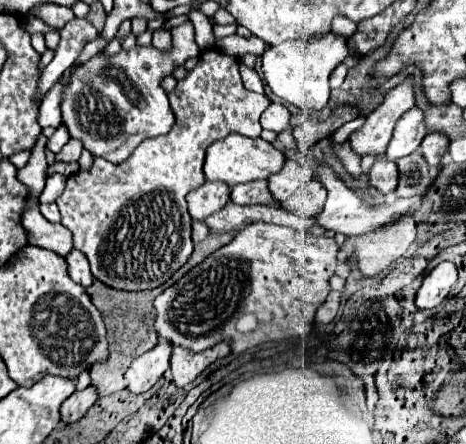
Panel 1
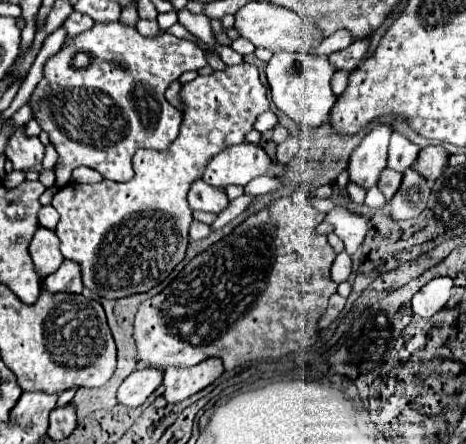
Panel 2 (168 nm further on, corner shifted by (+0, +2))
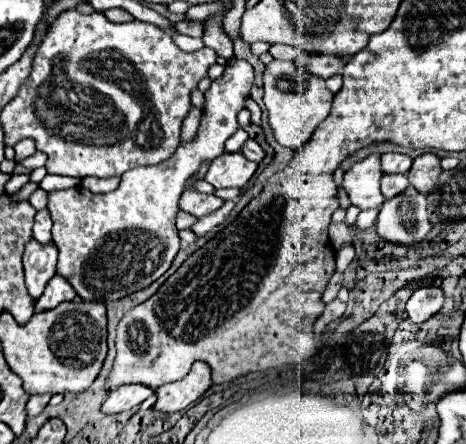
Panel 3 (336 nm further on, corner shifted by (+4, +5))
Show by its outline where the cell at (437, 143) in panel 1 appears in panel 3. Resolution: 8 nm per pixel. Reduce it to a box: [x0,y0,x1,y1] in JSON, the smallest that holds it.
[408,154,442,194]

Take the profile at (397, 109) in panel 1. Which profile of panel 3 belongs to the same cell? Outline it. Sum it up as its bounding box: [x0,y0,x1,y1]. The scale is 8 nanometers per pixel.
[342,154,384,210]

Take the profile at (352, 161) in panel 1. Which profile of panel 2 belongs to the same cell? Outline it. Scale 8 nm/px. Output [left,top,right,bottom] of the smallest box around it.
[346,181,366,203]

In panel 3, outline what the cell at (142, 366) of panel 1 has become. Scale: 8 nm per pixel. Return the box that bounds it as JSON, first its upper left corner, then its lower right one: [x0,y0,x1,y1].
[102,384,154,414]

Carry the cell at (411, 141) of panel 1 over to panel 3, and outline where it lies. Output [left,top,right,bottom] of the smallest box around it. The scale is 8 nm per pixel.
[380,154,412,174]

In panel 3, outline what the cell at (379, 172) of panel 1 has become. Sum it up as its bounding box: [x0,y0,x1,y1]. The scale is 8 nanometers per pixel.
[382,176,410,198]

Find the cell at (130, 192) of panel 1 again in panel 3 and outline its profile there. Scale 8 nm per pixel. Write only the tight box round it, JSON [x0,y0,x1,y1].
[48,58,254,302]

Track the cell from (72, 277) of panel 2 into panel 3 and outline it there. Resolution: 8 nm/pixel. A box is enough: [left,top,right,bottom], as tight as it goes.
[34,276,76,312]

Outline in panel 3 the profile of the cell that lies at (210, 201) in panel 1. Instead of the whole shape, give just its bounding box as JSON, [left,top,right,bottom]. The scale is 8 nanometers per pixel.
[180,188,224,218]

